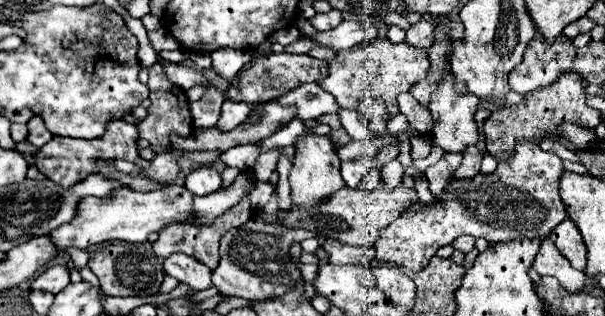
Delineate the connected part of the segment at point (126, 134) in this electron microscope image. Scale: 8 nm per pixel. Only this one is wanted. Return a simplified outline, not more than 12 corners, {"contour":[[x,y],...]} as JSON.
{"contour":[[108,121],[96,139],[52,137],[36,153],[36,167],[70,187],[96,161],[140,163],[138,131]]}

